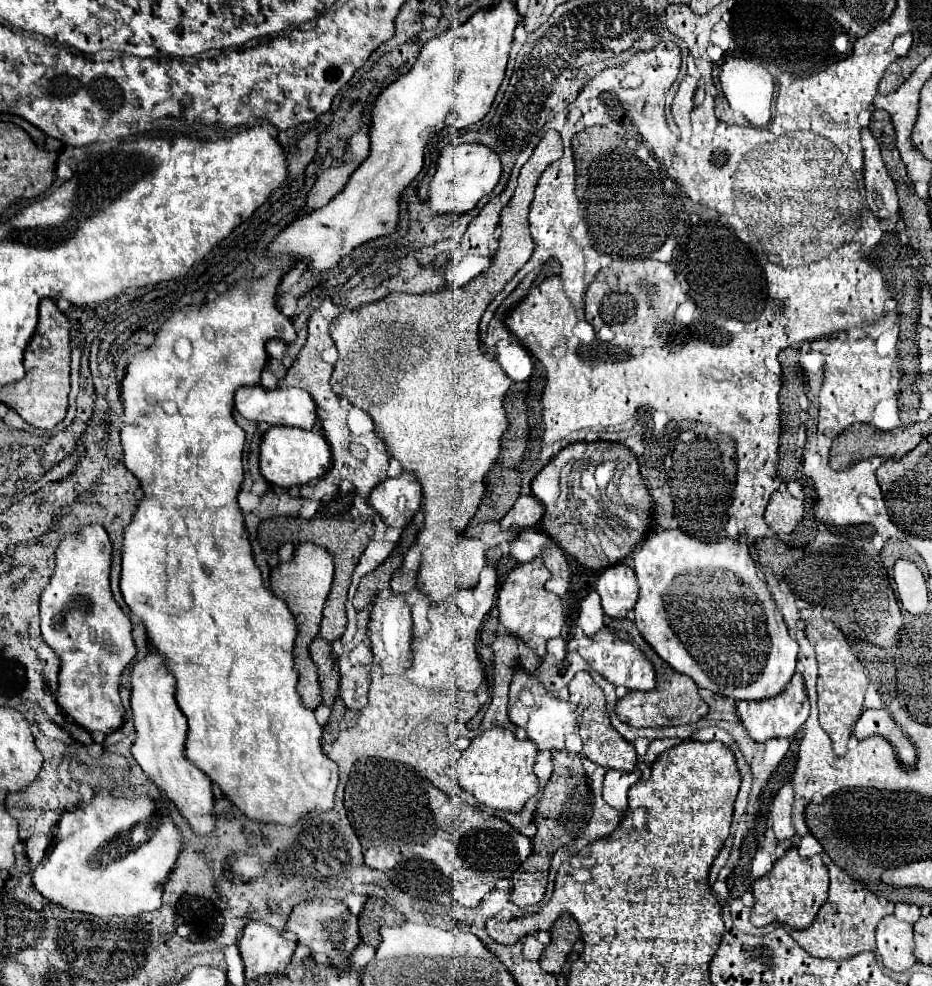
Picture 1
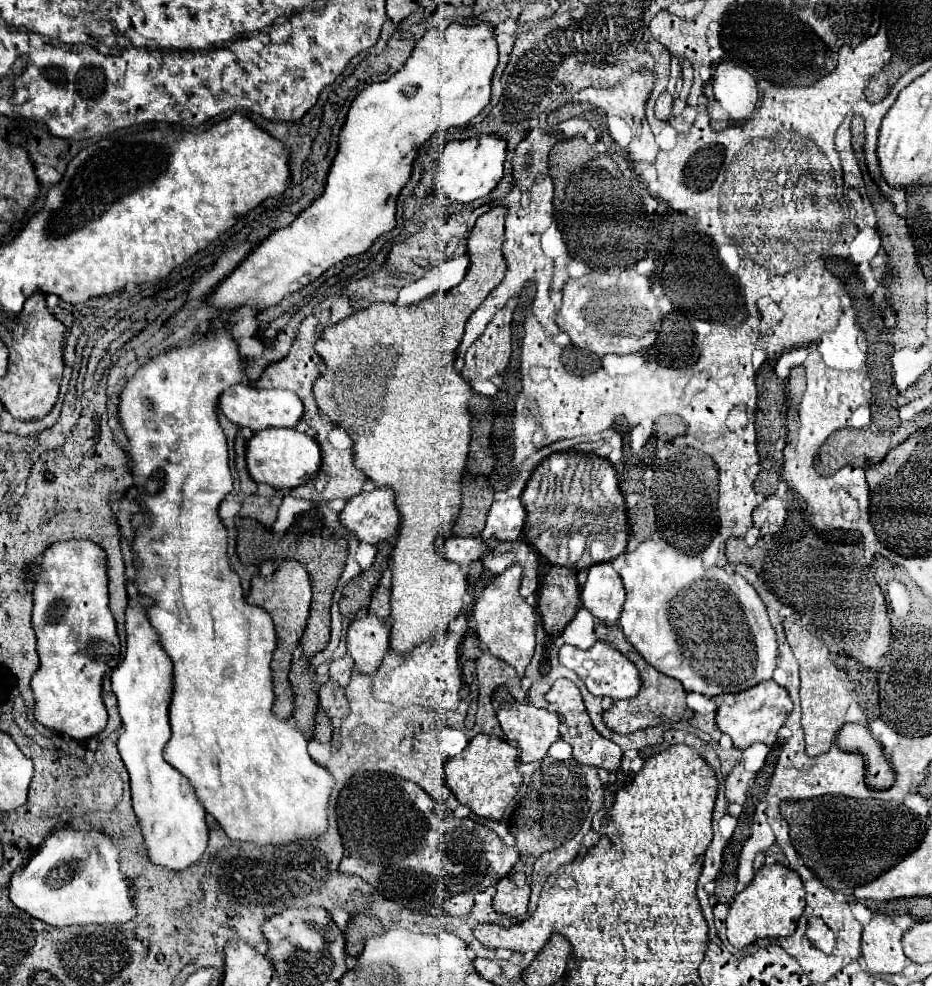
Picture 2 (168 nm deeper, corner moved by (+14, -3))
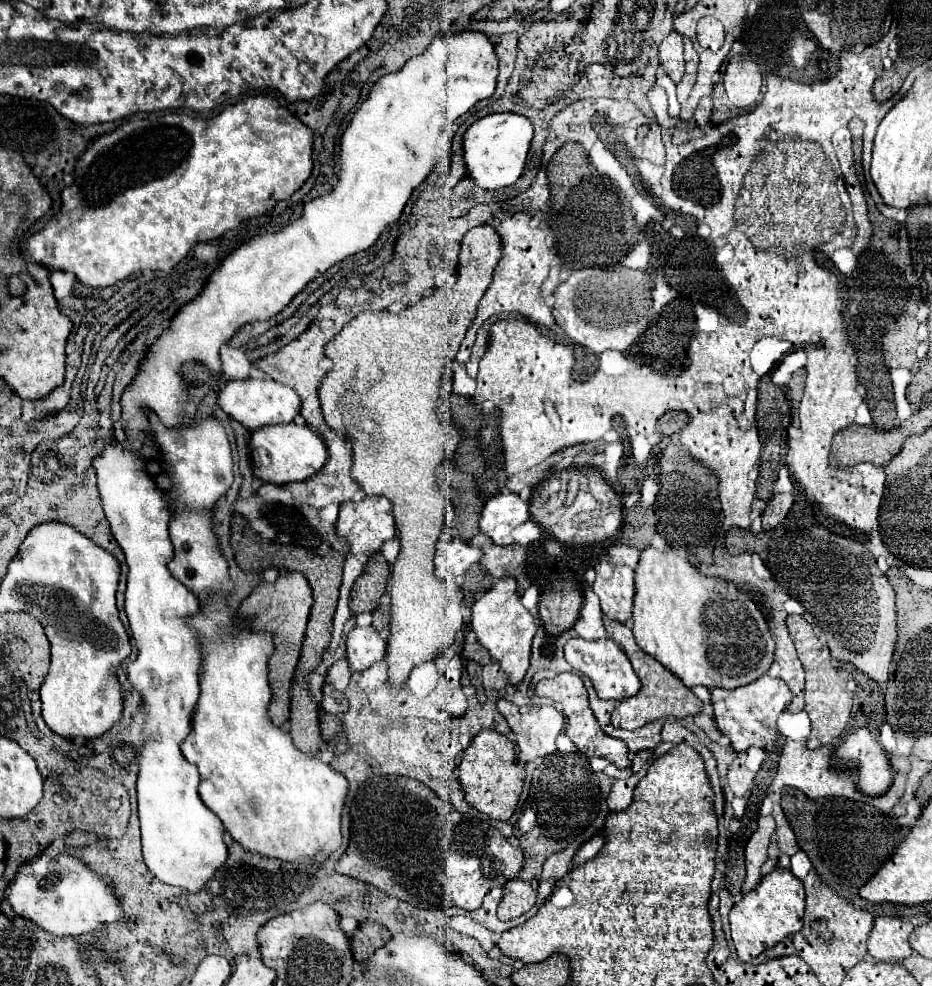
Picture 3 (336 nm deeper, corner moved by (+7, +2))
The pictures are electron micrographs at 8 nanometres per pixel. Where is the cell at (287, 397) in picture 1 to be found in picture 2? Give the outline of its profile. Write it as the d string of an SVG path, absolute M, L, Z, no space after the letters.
M235 384L229 392L223 392L219 396L219 408L221 412L237 426L247 426L253 432L265 430L265 428L295 428L295 424L303 416L303 404L297 394L291 390L261 390L247 384Z

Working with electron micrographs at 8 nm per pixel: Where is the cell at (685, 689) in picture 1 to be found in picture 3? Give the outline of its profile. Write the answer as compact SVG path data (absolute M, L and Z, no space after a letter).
M604 619L604 627L608 631L608 637L612 641L616 641L616 645L620 645L624 649L624 653L628 655L636 675L640 677L640 691L634 695L634 697L628 697L624 699L612 713L612 725L614 727L620 727L620 729L628 729L628 731L636 731L640 729L642 725L650 723L650 721L656 721L656 719L662 719L662 717L676 717L676 719L684 719L684 717L692 717L696 713L702 711L702 701L674 675L670 673L662 663L658 663L654 657L646 655L634 641L634 635L632 635L632 629L618 623L618 621L612 621L612 619Z

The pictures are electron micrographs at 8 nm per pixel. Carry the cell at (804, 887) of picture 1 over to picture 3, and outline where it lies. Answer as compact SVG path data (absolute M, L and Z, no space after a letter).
M776 867L772 873L768 873L762 879L762 883L756 887L756 891L744 895L742 901L736 903L730 911L732 941L740 961L748 963L754 957L758 957L762 951L774 947L778 941L798 933L802 929L804 903L806 903L804 885L798 877L792 875L790 869Z

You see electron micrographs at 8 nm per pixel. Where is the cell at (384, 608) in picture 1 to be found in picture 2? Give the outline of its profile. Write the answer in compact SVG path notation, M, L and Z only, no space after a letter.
M367 614L349 624L347 630L347 652L355 660L355 668L363 674L375 674L381 666L383 656L389 650L389 634L391 626L377 618L375 614Z

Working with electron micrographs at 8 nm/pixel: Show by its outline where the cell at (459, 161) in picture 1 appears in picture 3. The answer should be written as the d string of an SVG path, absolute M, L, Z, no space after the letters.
M492 113L474 121L464 135L464 159L468 175L482 189L500 189L514 185L524 171L532 135L532 121L520 113Z

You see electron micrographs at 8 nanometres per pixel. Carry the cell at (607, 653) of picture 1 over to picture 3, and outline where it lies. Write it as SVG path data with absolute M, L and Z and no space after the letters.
M570 639L564 645L564 657L576 671L580 671L582 675L586 675L592 681L600 699L622 701L622 699L628 699L640 691L638 675L634 673L626 653L612 639L598 639L592 643L588 643L584 639Z

